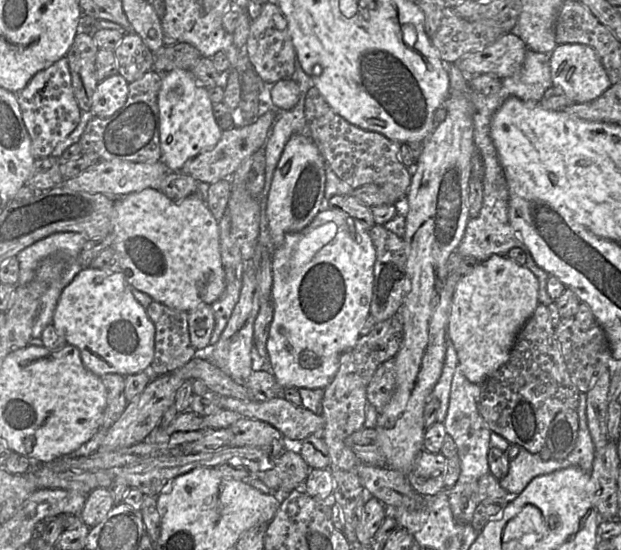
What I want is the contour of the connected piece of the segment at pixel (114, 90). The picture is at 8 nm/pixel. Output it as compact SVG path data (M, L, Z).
M120 74L99 82L92 97L93 116L108 118L120 110L128 97L129 83Z

